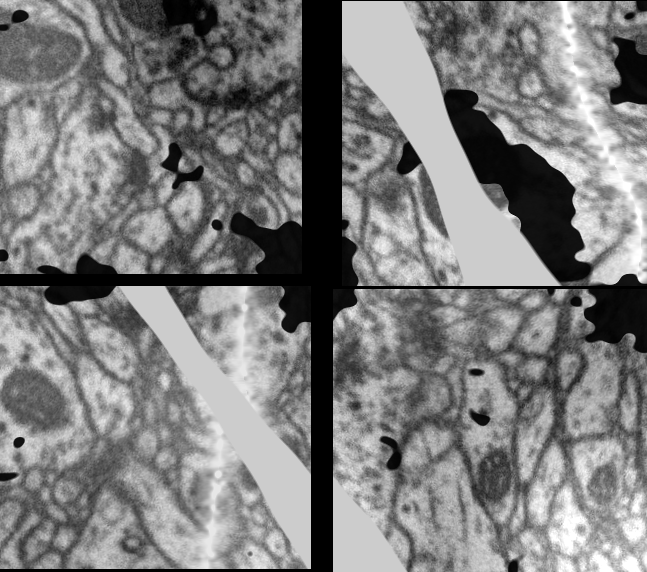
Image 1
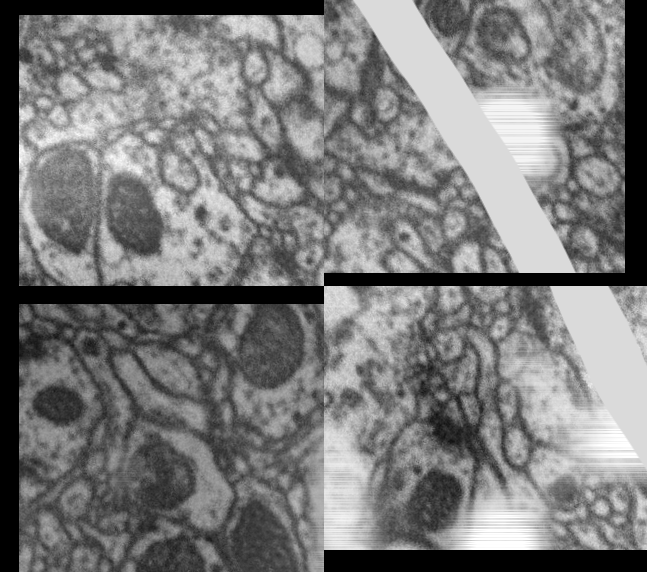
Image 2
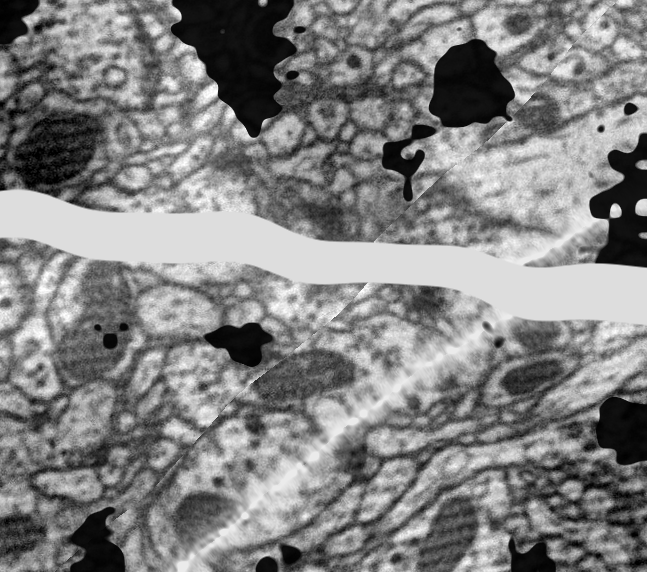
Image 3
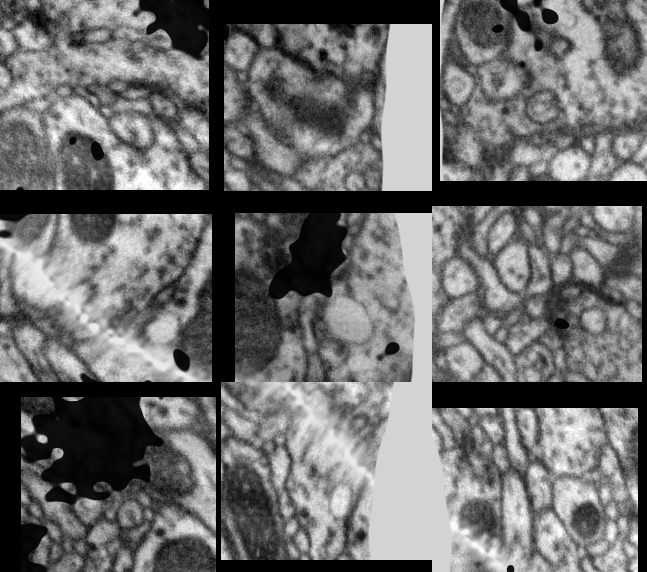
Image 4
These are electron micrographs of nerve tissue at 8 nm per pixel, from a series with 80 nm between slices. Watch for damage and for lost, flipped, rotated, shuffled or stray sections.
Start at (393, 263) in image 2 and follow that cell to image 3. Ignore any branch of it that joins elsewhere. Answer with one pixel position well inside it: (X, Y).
(284, 135)

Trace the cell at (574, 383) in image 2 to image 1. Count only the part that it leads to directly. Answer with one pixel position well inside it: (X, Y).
(591, 406)

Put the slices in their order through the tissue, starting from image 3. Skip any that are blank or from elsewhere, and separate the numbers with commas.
3, 1, 4, 2

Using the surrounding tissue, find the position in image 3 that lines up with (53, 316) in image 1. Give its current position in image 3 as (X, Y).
(361, 539)

